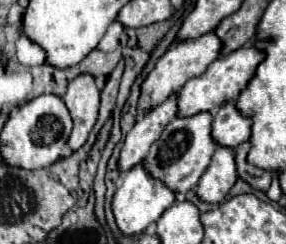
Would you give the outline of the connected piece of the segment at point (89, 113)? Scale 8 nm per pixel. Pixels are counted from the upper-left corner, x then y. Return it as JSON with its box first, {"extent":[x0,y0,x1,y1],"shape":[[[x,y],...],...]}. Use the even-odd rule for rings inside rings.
{"extent":[63,74,101,150],"shape":[[[81,74],[75,80],[71,80],[67,94],[63,96],[63,102],[67,104],[75,124],[69,140],[69,146],[73,150],[81,148],[87,142],[87,136],[97,122],[99,96],[101,96],[101,90],[97,88],[95,78],[91,74]]]}

